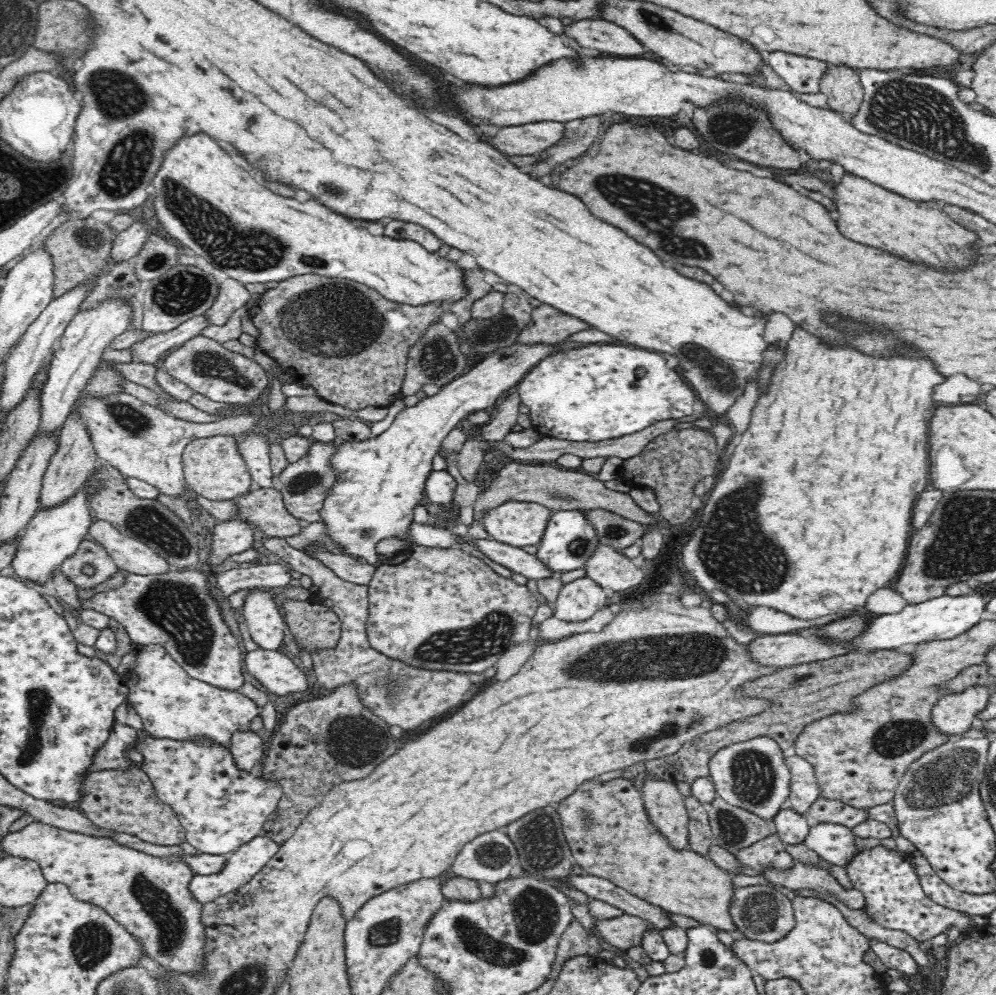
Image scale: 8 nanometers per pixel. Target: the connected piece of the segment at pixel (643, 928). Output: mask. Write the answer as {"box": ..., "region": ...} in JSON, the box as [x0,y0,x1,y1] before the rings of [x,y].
{"box":[596,914,658,951],"region":[[[622,914],[618,918],[597,920],[596,928],[608,944],[628,951],[632,947],[641,946],[644,933],[658,931],[651,922],[643,918]]]}

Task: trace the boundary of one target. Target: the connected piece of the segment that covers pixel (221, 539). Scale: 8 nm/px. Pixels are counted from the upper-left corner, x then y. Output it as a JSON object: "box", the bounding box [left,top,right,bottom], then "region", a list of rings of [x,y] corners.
{"box":[210,519,254,564],"region":[[[232,519],[214,526],[214,540],[210,552],[210,563],[220,564],[229,556],[250,550],[254,546],[254,530],[242,519]]]}

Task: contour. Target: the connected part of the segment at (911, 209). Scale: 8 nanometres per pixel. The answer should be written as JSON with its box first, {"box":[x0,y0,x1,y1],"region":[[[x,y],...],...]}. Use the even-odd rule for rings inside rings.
{"box":[832,173,977,268],"region":[[[846,173],[838,184],[832,185],[836,200],[836,224],[842,236],[882,248],[894,256],[908,260],[918,260],[914,254],[920,254],[920,260],[930,260],[932,254],[940,262],[920,262],[932,268],[958,268],[968,266],[977,250],[970,248],[976,240],[976,233],[954,222],[943,210],[943,203],[938,200],[922,202],[900,196],[882,186],[874,184],[852,173]]]}

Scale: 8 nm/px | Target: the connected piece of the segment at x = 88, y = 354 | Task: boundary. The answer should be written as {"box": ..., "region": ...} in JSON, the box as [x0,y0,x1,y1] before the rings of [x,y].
{"box":[39,296,134,434],"region":[[[108,296],[94,304],[94,308],[79,310],[68,324],[66,331],[58,339],[50,354],[48,378],[41,390],[41,423],[39,430],[45,434],[60,430],[74,403],[80,396],[84,384],[90,380],[94,370],[102,360],[104,350],[110,347],[114,338],[131,329],[134,299],[121,296]]]}

